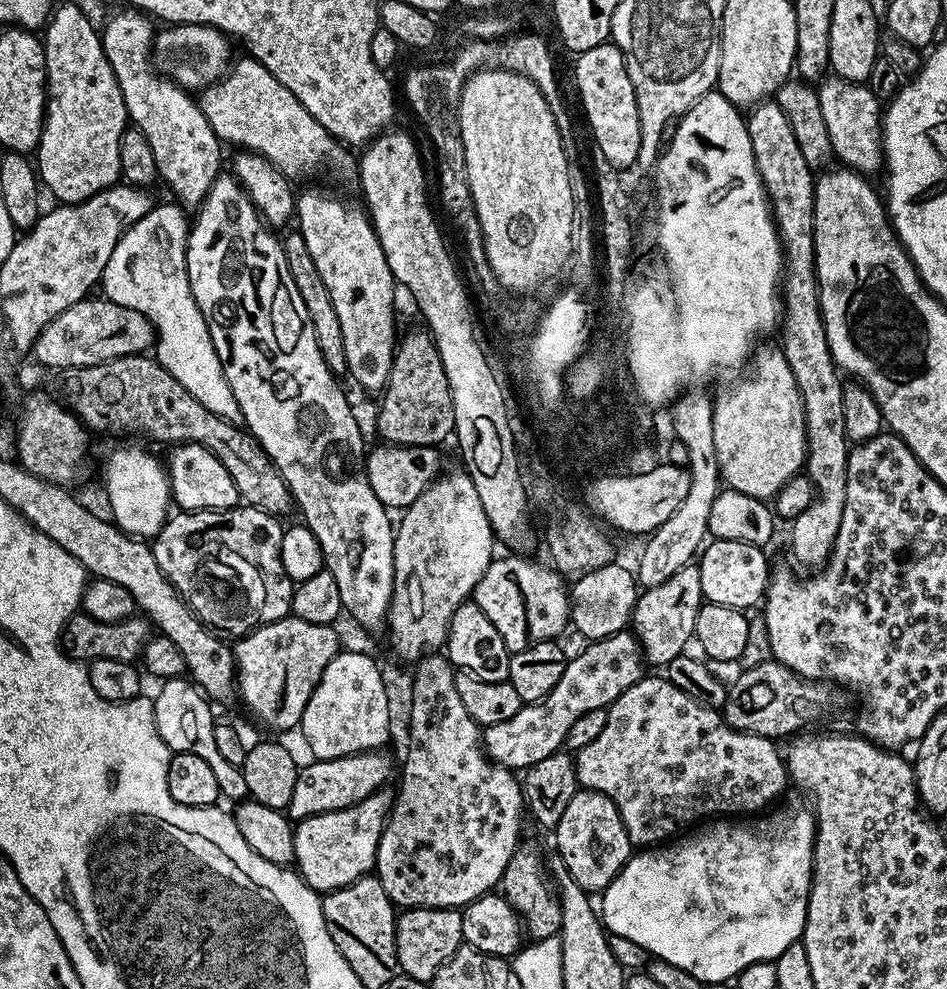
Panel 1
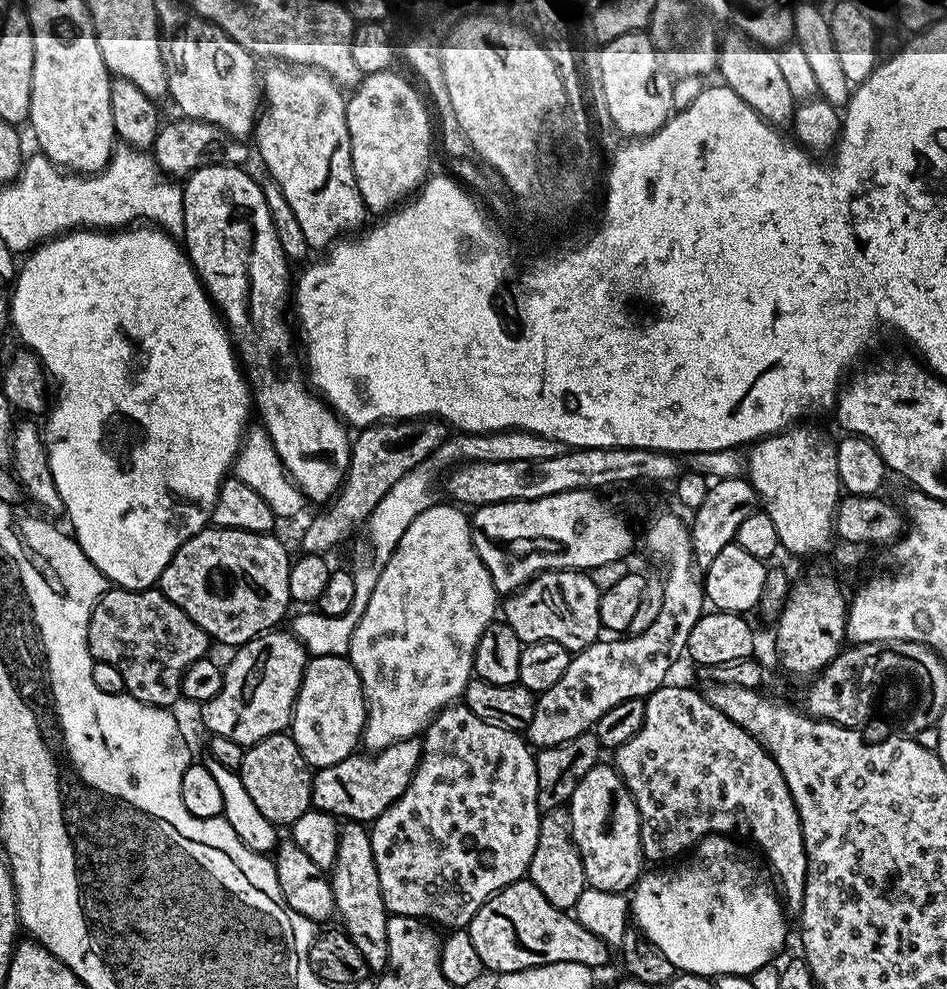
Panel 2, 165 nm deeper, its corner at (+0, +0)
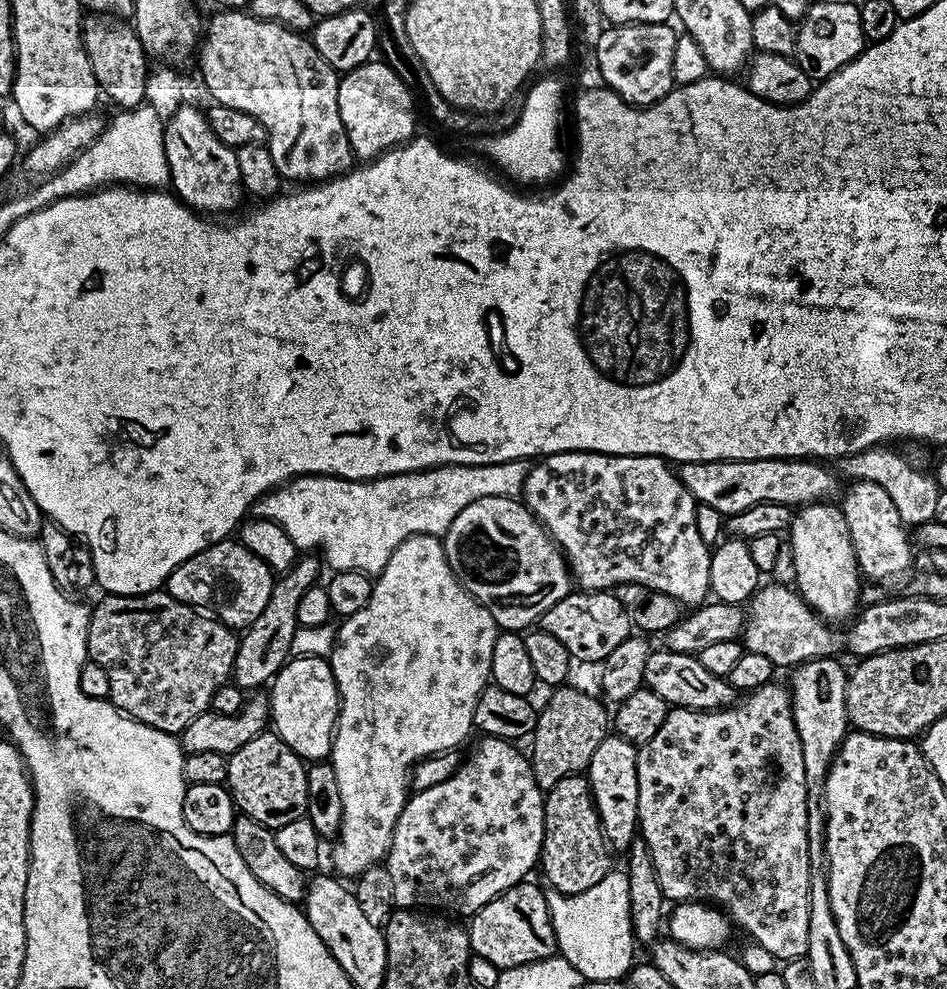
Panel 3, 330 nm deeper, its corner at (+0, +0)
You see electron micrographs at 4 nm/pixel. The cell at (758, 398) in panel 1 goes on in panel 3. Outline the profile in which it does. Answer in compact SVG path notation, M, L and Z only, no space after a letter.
M832 502L803 505L793 515L790 525L790 541L797 571L795 587L816 611L816 615L829 622L847 621L857 611L856 599L859 601L862 596L862 573L856 566L856 555L844 510L834 505Z

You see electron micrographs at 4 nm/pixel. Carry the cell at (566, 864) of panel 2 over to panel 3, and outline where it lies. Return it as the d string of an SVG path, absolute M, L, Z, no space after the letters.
M587 775L559 779L544 798L544 837L538 868L548 879L547 887L564 896L582 894L582 890L598 886L598 882L613 871L612 859L614 856L604 838Z

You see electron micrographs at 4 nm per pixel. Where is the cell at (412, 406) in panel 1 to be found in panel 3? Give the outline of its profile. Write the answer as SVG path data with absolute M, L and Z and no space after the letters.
M304 554L296 561L296 565L289 572L283 573L273 583L270 590L270 598L266 601L266 606L262 609L262 614L254 618L254 622L249 628L243 629L239 637L240 645L238 654L234 658L231 679L236 687L245 690L260 690L260 687L267 685L278 674L278 670L288 663L293 655L292 643L296 640L298 633L298 601L302 594L310 590L319 580L322 560L316 554Z

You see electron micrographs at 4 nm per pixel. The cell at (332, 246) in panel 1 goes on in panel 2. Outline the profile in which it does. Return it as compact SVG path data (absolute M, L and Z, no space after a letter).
M272 66L262 76L262 107L254 121L256 148L261 162L268 167L267 175L282 186L282 194L286 194L286 202L290 202L290 210L294 210L294 218L298 218L298 226L302 226L302 234L306 234L312 250L331 248L345 234L355 233L365 223L364 199L356 189L350 158L350 134L344 109L346 96L340 92L343 92L341 85L319 70Z

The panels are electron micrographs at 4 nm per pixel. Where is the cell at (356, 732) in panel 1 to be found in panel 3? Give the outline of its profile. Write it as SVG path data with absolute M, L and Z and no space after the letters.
M293 655L288 663L278 670L278 674L270 681L272 693L267 693L270 724L277 736L298 754L305 762L324 762L332 754L332 736L336 732L336 719L340 713L340 695L336 679L332 673L331 663L320 656Z

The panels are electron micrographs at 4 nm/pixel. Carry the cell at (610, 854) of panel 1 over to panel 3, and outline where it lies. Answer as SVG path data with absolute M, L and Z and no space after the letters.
M609 734L598 745L586 771L588 783L592 785L592 798L598 812L600 825L609 849L616 854L627 853L632 840L638 834L638 766L637 745L626 742L626 738Z

